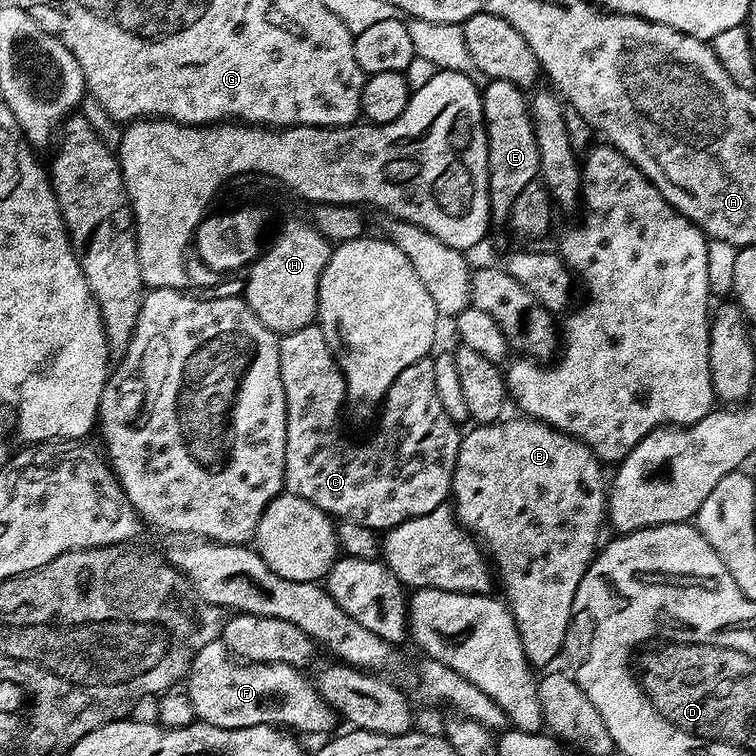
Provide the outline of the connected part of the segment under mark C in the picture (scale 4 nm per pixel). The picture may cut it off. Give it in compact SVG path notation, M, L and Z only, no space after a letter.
M315 323L308 324L302 330L283 333L279 337L280 342L280 377L282 386L286 394L286 462L284 463L284 486L287 492L294 494L298 498L306 498L306 502L314 502L321 510L328 513L333 518L358 522L362 526L373 530L387 530L406 522L410 518L418 518L422 514L430 514L434 509L441 507L449 499L452 490L452 475L454 466L458 458L458 446L462 435L457 421L442 410L442 398L438 398L438 390L434 390L434 359L425 358L414 362L414 366L406 366L398 378L390 386L390 390L384 396L383 405L378 413L380 429L376 432L376 437L369 442L365 448L360 448L357 452L336 452L336 392L338 396L338 369L336 360L332 356L330 346L322 334L322 330Z

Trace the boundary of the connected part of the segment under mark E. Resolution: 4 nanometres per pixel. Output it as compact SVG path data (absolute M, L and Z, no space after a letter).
M489 80L480 94L484 126L488 129L488 210L493 221L507 221L512 214L514 198L526 190L540 174L538 142L534 138L532 115L528 113L529 97L514 82Z

